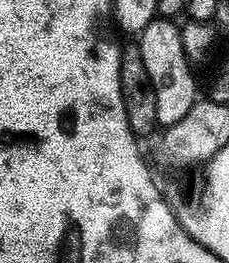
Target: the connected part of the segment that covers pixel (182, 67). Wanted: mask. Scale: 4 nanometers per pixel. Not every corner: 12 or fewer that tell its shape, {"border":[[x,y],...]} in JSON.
{"border":[[154,17],[139,33],[155,117],[171,128],[199,100],[181,28]]}

